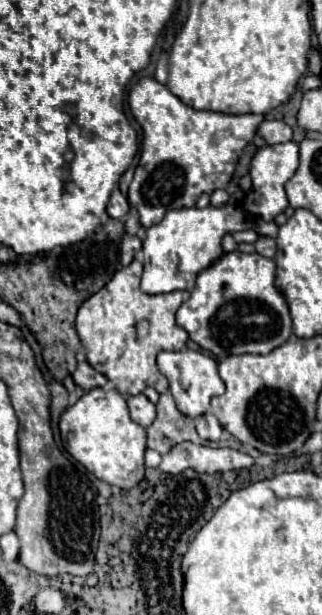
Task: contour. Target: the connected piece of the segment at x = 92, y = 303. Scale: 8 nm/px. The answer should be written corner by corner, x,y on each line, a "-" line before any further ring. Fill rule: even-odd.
132,260
130,266
118,270
114,278
94,296
90,296
78,310
76,316
76,332
82,340
82,346
88,356
88,364
114,382
116,390
126,396
134,396
144,392
144,388
152,386
160,394
168,390
166,376
156,366
156,356
162,350
182,350
188,342
188,332
176,324
176,310
188,298
188,292
170,292
164,296
150,296
140,290
140,276
144,264
140,260

